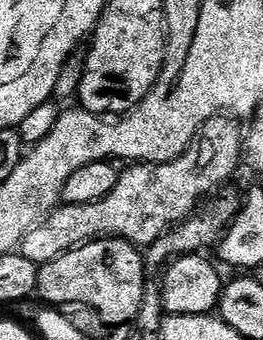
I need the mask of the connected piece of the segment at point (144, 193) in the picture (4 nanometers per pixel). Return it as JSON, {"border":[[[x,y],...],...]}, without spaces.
{"border":[[[227,116],[211,118],[177,160],[128,165],[127,171],[124,169],[120,173],[109,196],[84,206],[56,206],[48,218],[38,222],[23,238],[21,252],[25,260],[33,260],[33,264],[41,267],[96,238],[123,238],[140,248],[152,246],[156,240],[186,222],[204,200],[230,183],[227,181],[234,176],[235,169],[240,169],[244,135],[241,128],[239,132],[238,125],[238,121]]]}

